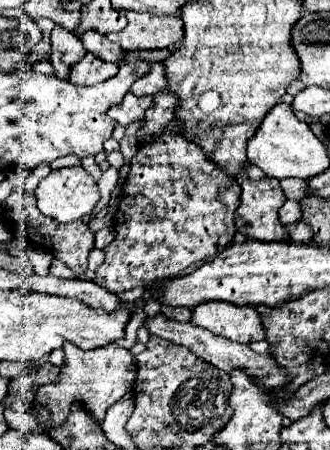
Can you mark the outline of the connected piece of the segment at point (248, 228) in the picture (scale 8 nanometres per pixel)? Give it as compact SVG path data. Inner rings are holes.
M245 179L241 183L241 205L235 213L235 225L237 231L243 233L249 239L259 239L259 241L289 241L289 233L285 225L279 221L279 207L287 201L283 195L283 189L277 179L261 179L261 181L251 181Z

